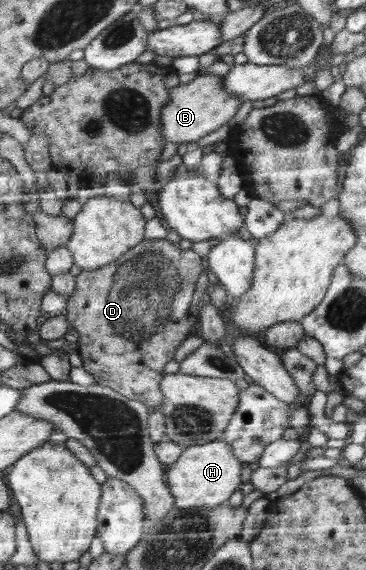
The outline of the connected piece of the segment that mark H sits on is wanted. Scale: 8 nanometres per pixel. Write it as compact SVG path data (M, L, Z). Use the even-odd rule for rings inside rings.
M221 439L185 448L175 463L166 466L165 471L165 481L175 498L174 507L189 509L207 506L213 509L223 505L241 483L239 460L230 444Z

